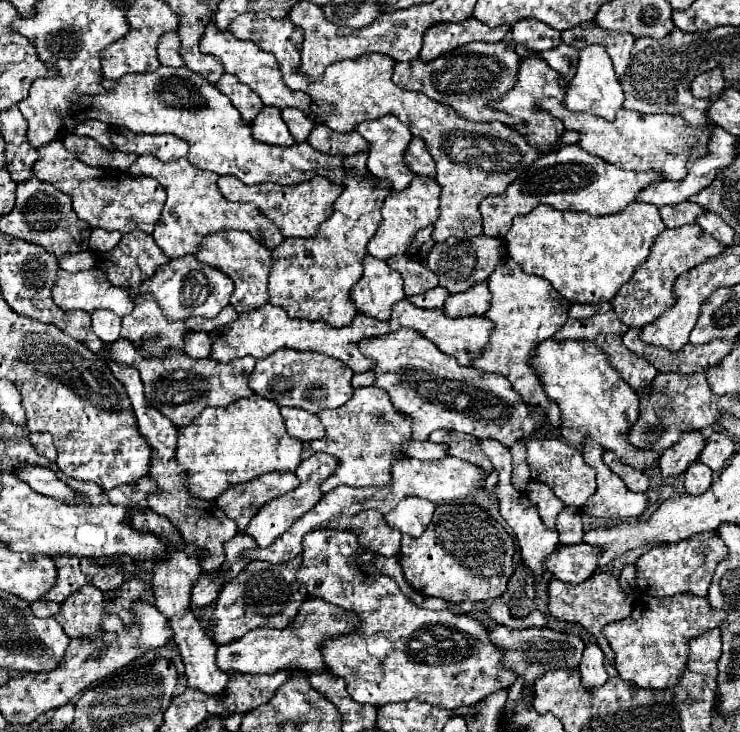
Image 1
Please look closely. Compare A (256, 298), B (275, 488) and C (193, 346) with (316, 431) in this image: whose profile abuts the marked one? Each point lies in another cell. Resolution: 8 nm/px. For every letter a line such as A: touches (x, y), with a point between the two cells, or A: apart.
A: apart
B: apart
C: apart

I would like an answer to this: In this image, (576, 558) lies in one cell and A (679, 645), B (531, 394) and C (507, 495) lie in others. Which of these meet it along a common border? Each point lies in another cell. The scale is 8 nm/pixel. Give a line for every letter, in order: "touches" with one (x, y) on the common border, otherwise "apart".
A: apart
B: apart
C: touches (549, 556)

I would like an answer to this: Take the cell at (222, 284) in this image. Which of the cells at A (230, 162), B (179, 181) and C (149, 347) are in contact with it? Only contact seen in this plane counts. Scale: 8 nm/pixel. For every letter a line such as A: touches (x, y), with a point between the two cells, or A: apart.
A: apart
B: touches (182, 256)
C: touches (160, 307)

